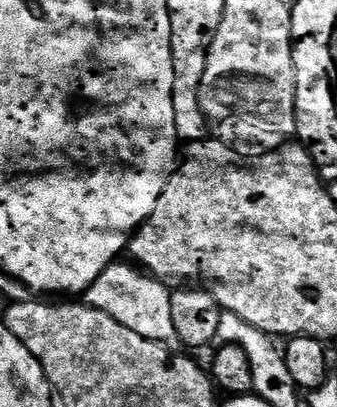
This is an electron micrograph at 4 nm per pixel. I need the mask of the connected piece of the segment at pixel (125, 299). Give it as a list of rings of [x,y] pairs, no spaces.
[[[114,263],[106,267],[83,294],[84,304],[99,311],[107,311],[111,319],[123,323],[130,331],[143,335],[143,339],[158,341],[173,347],[178,344],[175,323],[171,323],[171,289],[164,281],[157,281],[136,264]]]

